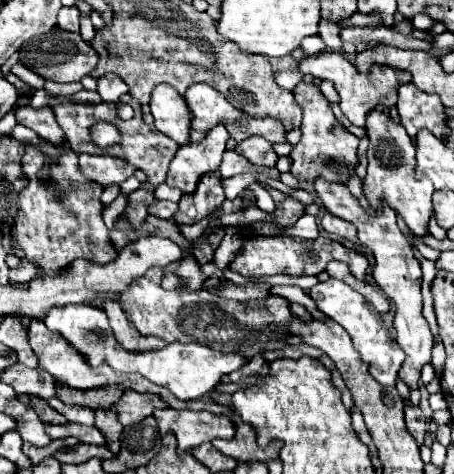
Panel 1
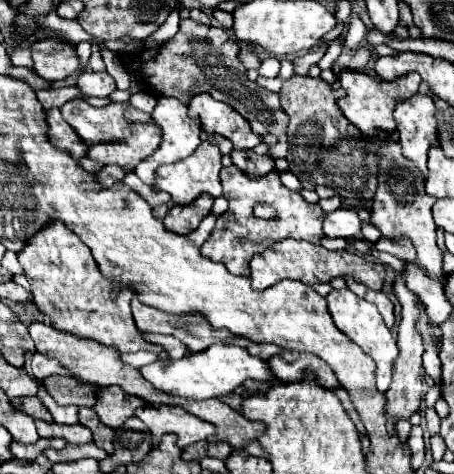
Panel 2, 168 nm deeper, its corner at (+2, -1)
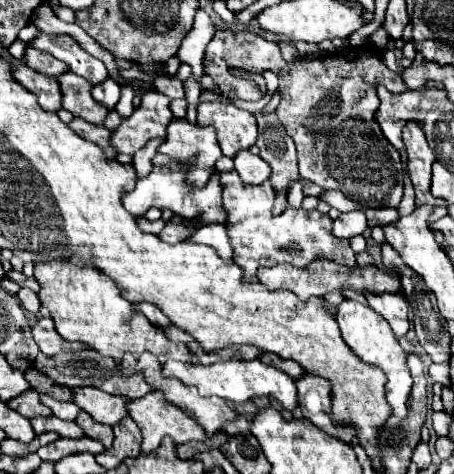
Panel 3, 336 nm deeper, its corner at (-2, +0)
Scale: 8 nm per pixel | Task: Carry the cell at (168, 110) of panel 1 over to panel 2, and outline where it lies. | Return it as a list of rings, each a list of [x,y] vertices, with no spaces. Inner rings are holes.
[[[160,97],[156,109],[152,111],[152,119],[158,125],[158,129],[162,131],[162,143],[160,147],[144,159],[142,165],[136,167],[136,175],[146,183],[152,185],[154,183],[154,171],[164,165],[164,163],[174,163],[180,161],[188,155],[194,153],[194,149],[200,145],[200,121],[194,121],[192,117],[188,117],[188,107],[180,101],[174,101],[174,97]]]

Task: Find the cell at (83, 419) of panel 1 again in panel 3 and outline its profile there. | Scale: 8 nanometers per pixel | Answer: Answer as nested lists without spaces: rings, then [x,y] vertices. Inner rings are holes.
[[[40,396],[40,400],[44,406],[48,406],[52,410],[52,414],[56,418],[62,418],[62,420],[74,420],[76,414],[80,412],[80,408],[74,402],[58,402],[50,396]]]

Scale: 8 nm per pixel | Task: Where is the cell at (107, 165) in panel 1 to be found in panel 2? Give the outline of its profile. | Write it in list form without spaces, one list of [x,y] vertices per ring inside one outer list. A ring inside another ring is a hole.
[[[134,123],[132,125],[132,137],[118,141],[118,143],[106,143],[106,145],[92,145],[88,149],[88,159],[102,163],[102,165],[120,165],[128,173],[136,169],[140,161],[150,157],[154,149],[160,145],[162,137],[158,133],[158,127],[154,123]]]

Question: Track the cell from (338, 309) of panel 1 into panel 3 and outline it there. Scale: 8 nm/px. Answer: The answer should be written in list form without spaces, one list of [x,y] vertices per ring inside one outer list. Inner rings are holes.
[[[344,300],[338,306],[336,322],[340,326],[340,332],[342,332],[342,338],[344,338],[346,346],[362,362],[378,366],[388,376],[386,396],[388,396],[388,404],[392,406],[392,414],[398,416],[398,418],[406,418],[406,414],[408,414],[408,396],[410,396],[410,388],[412,388],[412,378],[410,378],[410,372],[406,368],[406,352],[402,350],[402,346],[394,338],[388,322],[380,314],[376,314],[370,306],[364,306],[364,304],[354,302],[354,300]]]

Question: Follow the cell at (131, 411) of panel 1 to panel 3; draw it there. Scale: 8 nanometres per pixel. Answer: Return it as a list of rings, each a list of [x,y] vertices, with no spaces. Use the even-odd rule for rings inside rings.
[[[72,388],[74,392],[74,404],[78,404],[82,410],[86,410],[94,420],[100,424],[118,424],[126,414],[128,398],[106,394],[98,388]]]

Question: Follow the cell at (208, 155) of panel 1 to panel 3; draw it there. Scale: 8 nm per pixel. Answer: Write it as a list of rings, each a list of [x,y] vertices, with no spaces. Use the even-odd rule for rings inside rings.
[[[156,154],[152,160],[152,172],[144,178],[136,180],[134,190],[126,192],[122,196],[124,208],[134,216],[144,216],[148,208],[170,208],[174,214],[178,214],[184,220],[196,220],[200,218],[200,226],[208,224],[226,224],[226,210],[222,208],[222,186],[218,182],[218,174],[210,178],[210,182],[202,190],[194,190],[184,182],[186,170],[182,164],[174,164],[170,158]]]

